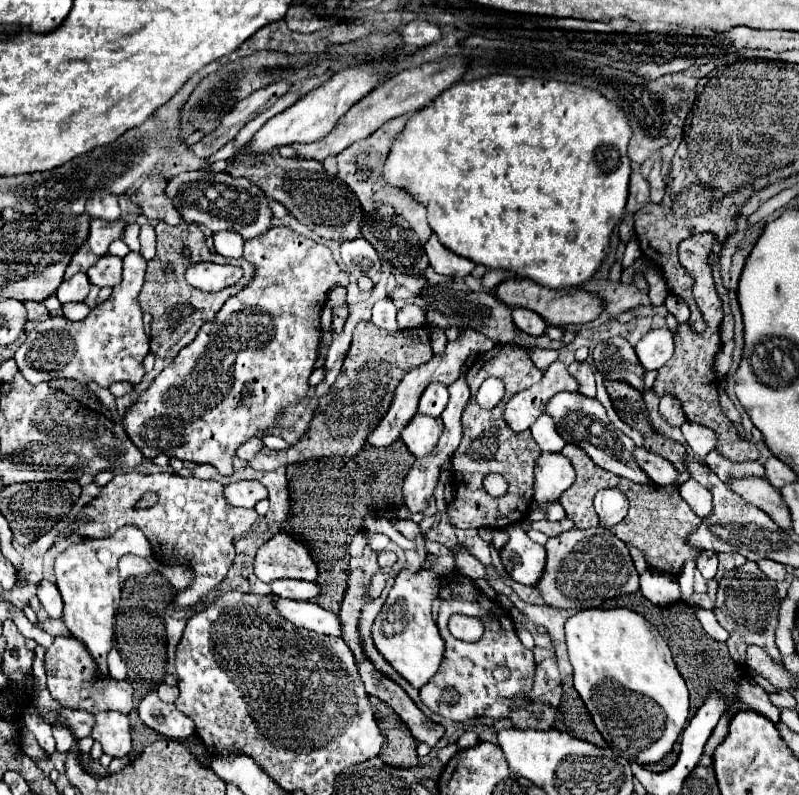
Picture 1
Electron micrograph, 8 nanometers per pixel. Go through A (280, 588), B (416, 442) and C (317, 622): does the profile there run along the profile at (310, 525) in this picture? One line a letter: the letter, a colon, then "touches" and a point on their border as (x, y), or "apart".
A: touches (319, 592)
B: touches (407, 448)
C: touches (324, 608)

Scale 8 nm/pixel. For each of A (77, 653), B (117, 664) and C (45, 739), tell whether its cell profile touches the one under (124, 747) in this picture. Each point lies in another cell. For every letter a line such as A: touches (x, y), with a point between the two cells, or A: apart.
A: touches (114, 710)
B: apart
C: apart

